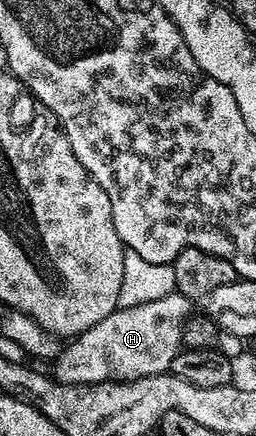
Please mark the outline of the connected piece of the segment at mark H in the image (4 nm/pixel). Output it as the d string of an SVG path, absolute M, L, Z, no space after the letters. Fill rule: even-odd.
M180 293L160 296L160 300L152 300L143 306L126 306L113 310L100 324L88 328L67 341L58 357L52 363L53 377L64 384L81 386L88 382L131 382L137 378L147 378L153 374L165 374L170 369L172 360L183 349L183 326L192 314L191 299Z

